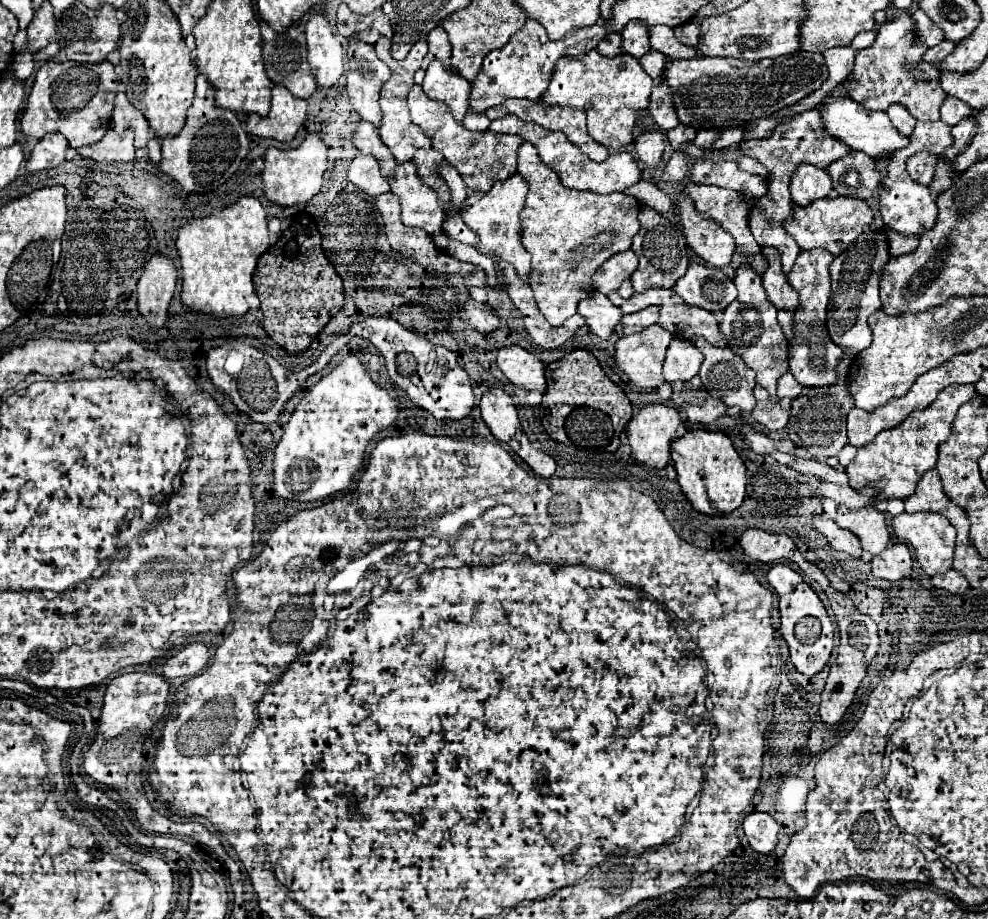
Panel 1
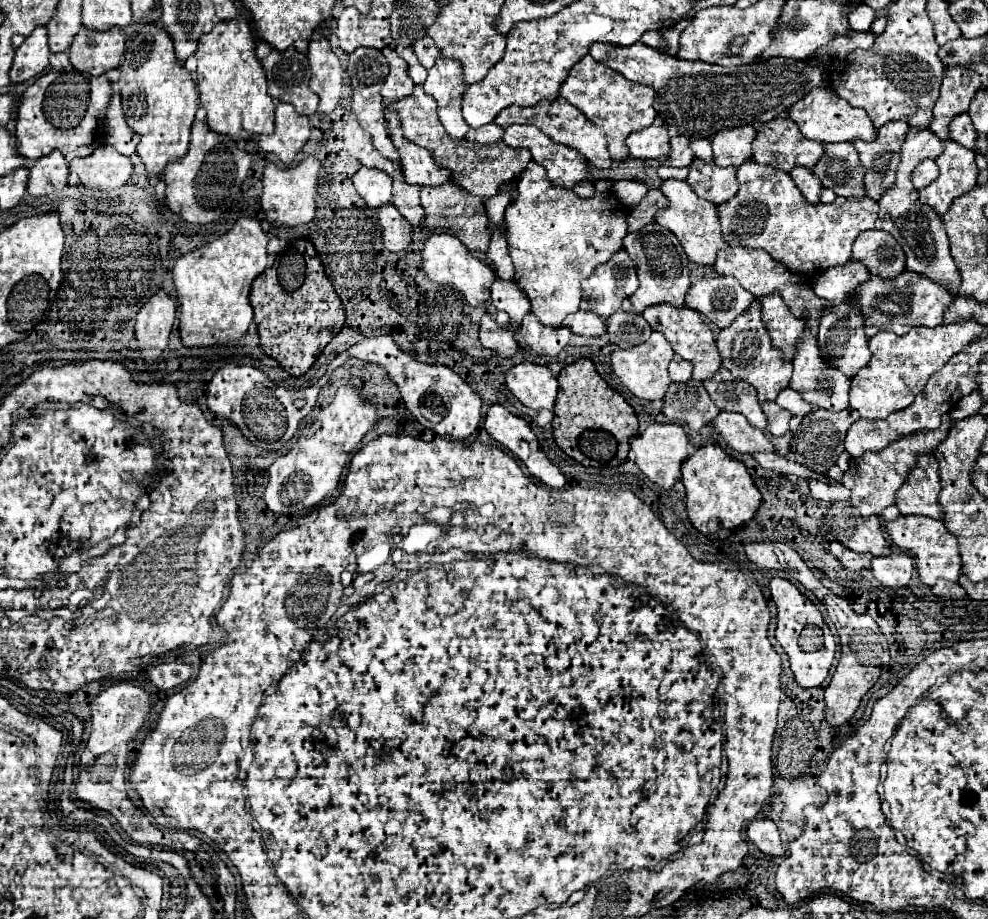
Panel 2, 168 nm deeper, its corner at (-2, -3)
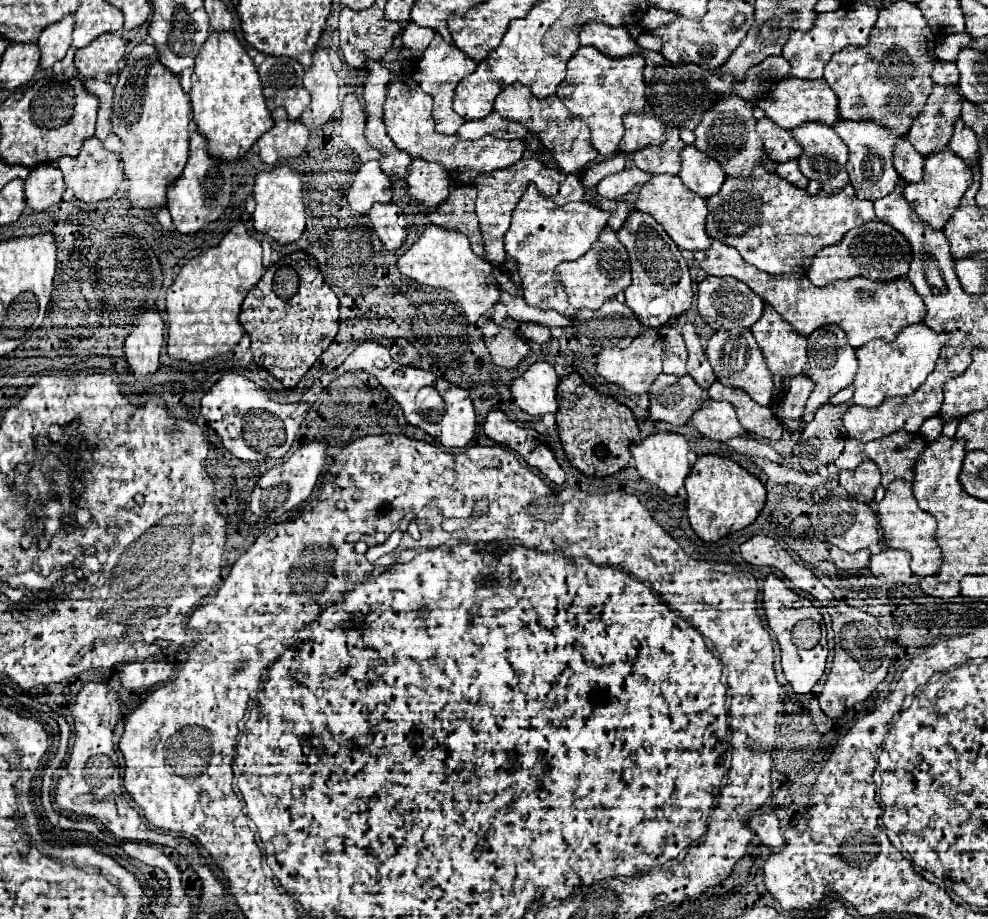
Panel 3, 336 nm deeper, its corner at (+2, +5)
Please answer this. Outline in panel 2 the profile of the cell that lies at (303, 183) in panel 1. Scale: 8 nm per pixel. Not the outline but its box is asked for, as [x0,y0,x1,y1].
[261,157,321,229]

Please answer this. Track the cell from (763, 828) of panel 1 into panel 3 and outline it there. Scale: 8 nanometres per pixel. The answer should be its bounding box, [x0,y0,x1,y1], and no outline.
[749,813,783,847]

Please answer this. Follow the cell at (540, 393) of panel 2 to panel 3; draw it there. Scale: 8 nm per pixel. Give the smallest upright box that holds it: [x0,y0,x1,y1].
[511,361,559,415]

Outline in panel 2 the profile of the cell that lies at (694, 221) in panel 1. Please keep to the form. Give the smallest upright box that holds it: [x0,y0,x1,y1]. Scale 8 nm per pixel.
[655,179,727,265]

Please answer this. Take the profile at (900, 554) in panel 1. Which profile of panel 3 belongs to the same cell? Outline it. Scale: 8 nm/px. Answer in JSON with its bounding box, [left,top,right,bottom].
[869,549,913,583]

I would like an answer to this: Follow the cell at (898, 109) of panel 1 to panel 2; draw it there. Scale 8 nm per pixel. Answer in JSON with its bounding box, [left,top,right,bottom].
[853,121,909,201]

